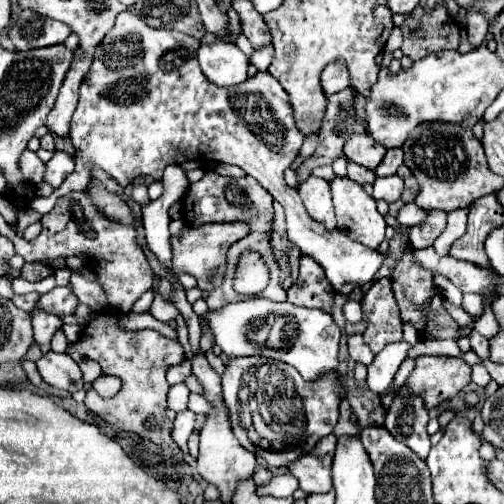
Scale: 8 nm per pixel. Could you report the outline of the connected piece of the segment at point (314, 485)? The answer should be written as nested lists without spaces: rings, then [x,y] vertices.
[[[331,434],[319,442],[319,448],[315,448],[315,452],[309,452],[303,456],[303,460],[297,460],[289,466],[289,472],[299,480],[299,488],[309,494],[325,494],[333,488],[331,462],[335,444],[337,438]]]

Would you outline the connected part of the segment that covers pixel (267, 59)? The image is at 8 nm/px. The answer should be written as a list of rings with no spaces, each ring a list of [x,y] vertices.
[[[273,46],[255,50],[253,56],[251,56],[251,64],[257,66],[257,70],[267,70],[267,66],[271,64],[271,60],[273,60]]]

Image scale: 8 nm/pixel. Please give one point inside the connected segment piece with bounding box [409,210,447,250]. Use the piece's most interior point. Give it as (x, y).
(423, 235)

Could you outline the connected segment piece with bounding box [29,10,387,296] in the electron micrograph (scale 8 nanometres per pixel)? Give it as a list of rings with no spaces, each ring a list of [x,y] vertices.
[[[131,10],[121,12],[115,20],[115,26],[105,34],[101,44],[97,46],[93,54],[93,64],[79,88],[79,102],[71,118],[71,136],[69,136],[77,152],[75,170],[67,176],[61,188],[53,190],[53,194],[47,198],[35,198],[29,208],[39,214],[47,214],[55,206],[55,202],[67,192],[85,192],[89,180],[87,176],[89,166],[101,168],[103,172],[107,172],[109,178],[113,178],[121,188],[125,188],[133,178],[143,174],[159,180],[167,164],[183,164],[187,160],[199,160],[199,158],[223,164],[235,164],[243,168],[249,176],[253,176],[285,208],[289,240],[295,246],[299,246],[303,254],[311,256],[315,262],[323,266],[329,282],[337,292],[349,296],[351,290],[371,282],[387,256],[351,240],[345,232],[323,228],[323,224],[315,222],[307,214],[297,190],[289,188],[283,180],[285,168],[293,164],[303,144],[303,134],[295,130],[293,124],[287,92],[269,72],[259,72],[255,78],[245,80],[235,88],[221,88],[209,82],[197,62],[199,46],[201,42],[193,36],[167,28],[153,28],[139,14]]]

